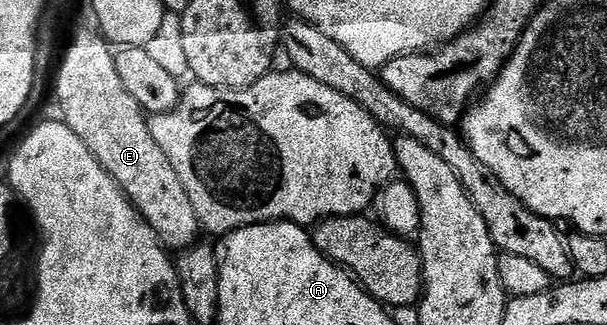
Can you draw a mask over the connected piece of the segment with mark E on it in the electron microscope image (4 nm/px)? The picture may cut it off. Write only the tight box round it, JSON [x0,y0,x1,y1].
[54,31,200,249]

